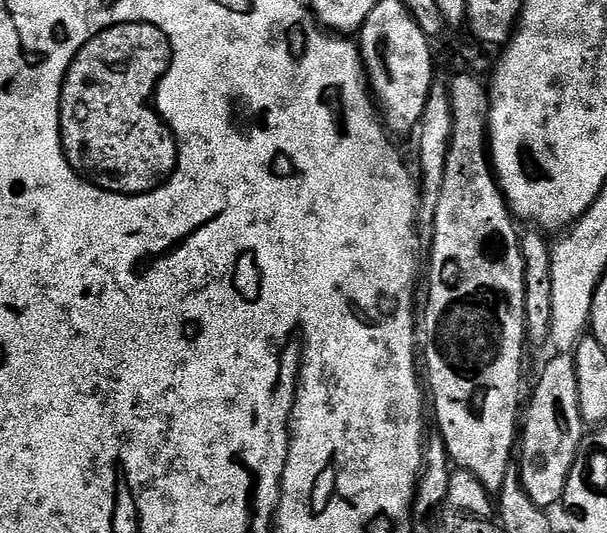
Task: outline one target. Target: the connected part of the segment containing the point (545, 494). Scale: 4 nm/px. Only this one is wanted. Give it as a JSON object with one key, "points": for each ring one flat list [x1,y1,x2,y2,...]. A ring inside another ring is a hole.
{"points":[[568,353,553,356,540,371,540,380,532,391,532,400,529,403,527,400,526,414,522,419,522,442,518,447,520,483,530,501,545,509,552,509,555,503,563,500,570,469,576,460,580,441,586,434,586,424,580,419,576,360]]}

